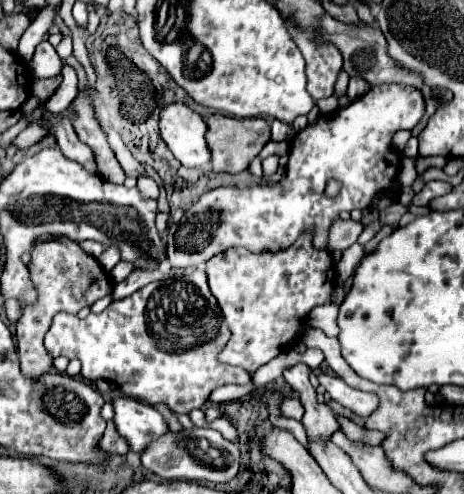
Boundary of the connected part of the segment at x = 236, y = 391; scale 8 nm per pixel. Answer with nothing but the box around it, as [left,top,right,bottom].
[210,381,254,403]

